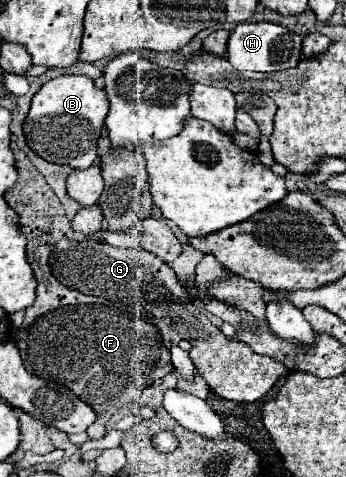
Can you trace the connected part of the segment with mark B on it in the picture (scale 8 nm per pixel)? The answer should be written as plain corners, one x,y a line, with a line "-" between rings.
62,75
42,85
34,95
30,113
24,121
24,135
34,153
46,161
88,169
98,159
98,139
108,113
108,97
90,77

